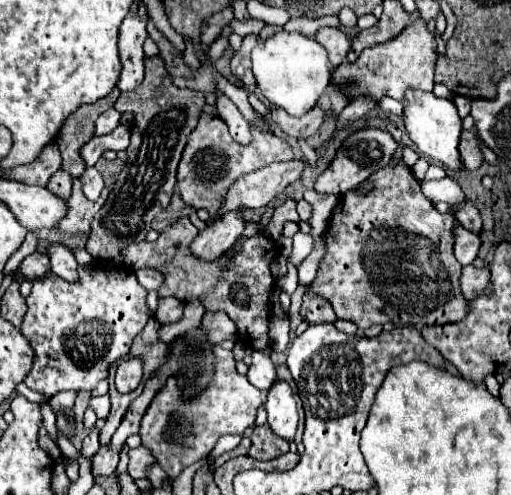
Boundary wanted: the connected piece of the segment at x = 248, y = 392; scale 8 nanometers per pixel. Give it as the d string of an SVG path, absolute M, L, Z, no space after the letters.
M217 358L213 378L199 396L185 400L181 386L175 382L175 376L171 376L163 388L159 388L141 420L141 442L153 452L159 466L171 478L177 478L183 468L207 458L221 436L243 434L249 426L255 426L255 412L257 406L265 402L265 396L267 392L257 390L235 370L233 358Z

